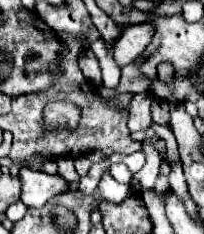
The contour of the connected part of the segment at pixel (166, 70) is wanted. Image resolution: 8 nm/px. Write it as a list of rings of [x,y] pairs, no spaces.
[[[159,63],[159,67],[157,67],[157,77],[159,77],[159,81],[163,81],[163,83],[171,83],[173,77],[175,77],[173,65],[171,65],[171,63]]]

